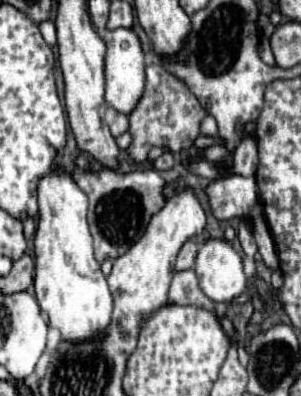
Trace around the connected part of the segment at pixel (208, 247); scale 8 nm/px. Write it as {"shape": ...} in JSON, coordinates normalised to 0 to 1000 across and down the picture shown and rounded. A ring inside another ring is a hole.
{"shape":[[[698,604],[651,644],[664,730],[718,765],[777,760],[817,735],[804,644],[751,604]]]}

